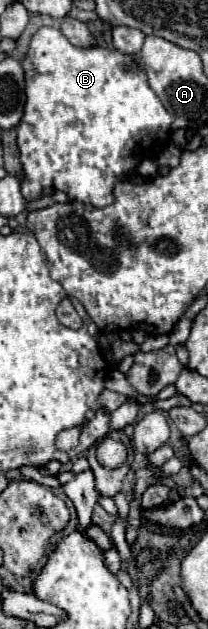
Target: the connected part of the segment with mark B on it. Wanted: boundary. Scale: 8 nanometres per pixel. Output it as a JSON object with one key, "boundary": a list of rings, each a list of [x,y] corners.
{"boundary":[[[42,27],[28,47],[24,59],[26,105],[18,125],[18,149],[22,163],[20,191],[26,201],[44,197],[46,189],[64,191],[70,201],[92,207],[106,207],[114,201],[114,187],[148,157],[158,157],[160,149],[176,129],[186,129],[188,119],[176,117],[162,107],[162,101],[148,85],[148,75],[138,59],[118,49],[76,47],[58,29]]]}

